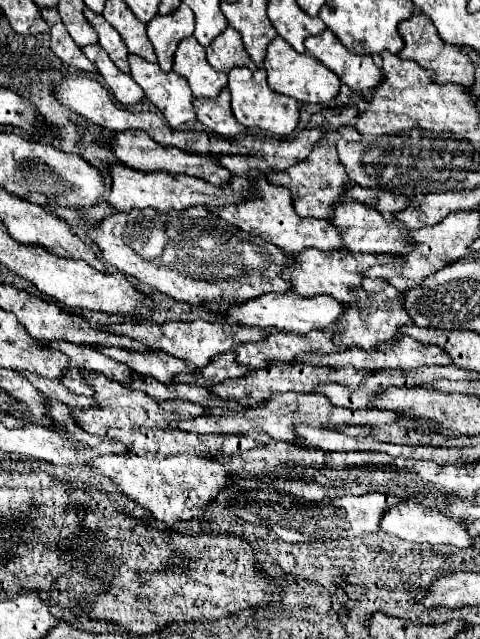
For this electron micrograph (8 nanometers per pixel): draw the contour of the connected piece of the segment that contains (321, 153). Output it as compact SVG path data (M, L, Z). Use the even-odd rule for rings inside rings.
M336 136L322 138L312 148L308 158L300 160L298 164L294 164L292 168L288 168L284 172L272 174L270 182L274 182L276 186L286 186L292 192L292 200L294 200L294 208L296 208L298 216L314 216L314 218L330 220L330 212L334 212L334 204L338 204L348 190L348 174L346 174L342 162L338 160Z

